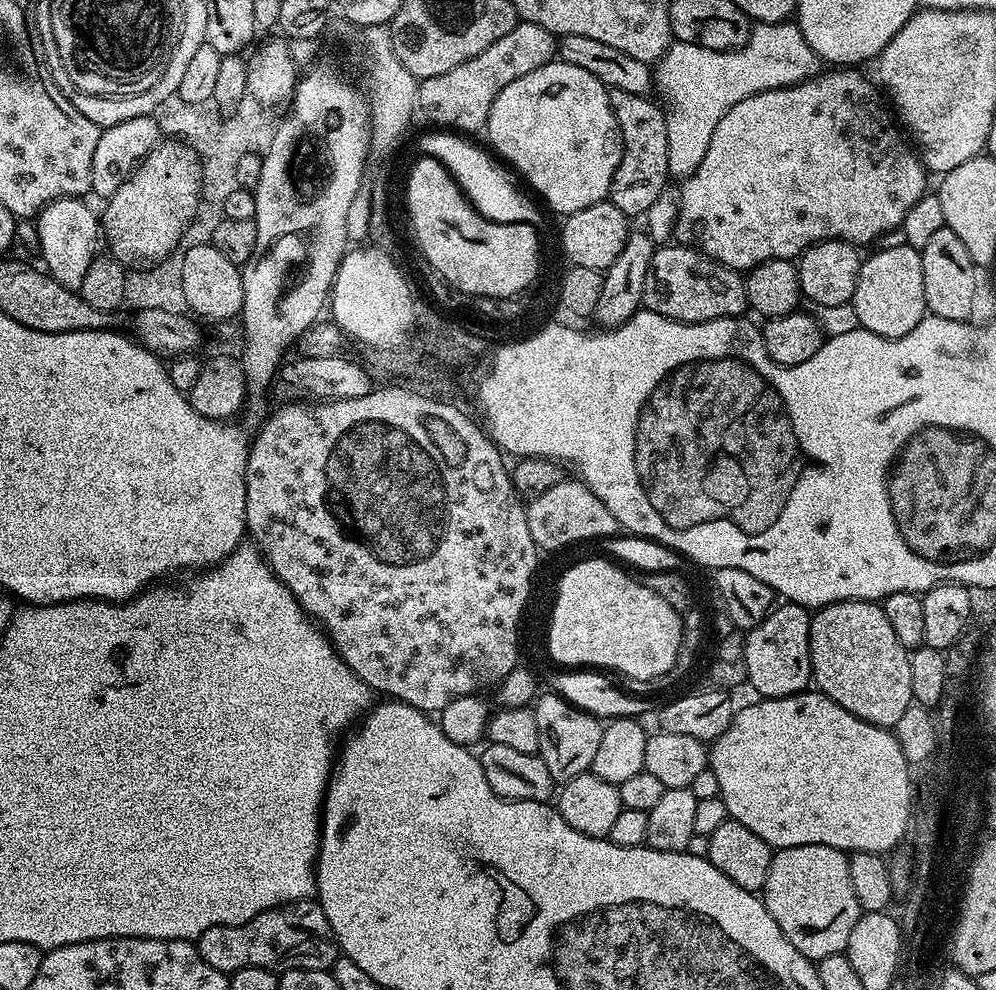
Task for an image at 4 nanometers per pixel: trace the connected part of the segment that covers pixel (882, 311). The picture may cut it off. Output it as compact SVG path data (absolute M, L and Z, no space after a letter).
M897 242L893 248L884 248L881 252L876 252L869 260L867 257L861 263L858 282L850 304L851 307L856 307L856 316L860 319L857 320L859 327L886 338L902 338L902 334L910 334L910 330L914 330L914 326L918 326L920 319L926 315L920 249L912 248L903 242Z

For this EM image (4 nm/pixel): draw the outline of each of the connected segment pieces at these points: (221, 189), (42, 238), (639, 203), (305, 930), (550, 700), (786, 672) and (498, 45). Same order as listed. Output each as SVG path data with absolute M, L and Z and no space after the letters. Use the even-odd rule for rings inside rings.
M180 95L166 98L153 112L163 135L170 138L185 138L186 142L199 152L203 162L203 184L200 191L198 210L190 226L180 239L181 249L192 249L211 243L215 227L225 218L227 196L239 188L237 172L239 159L246 155L261 153L268 147L275 132L273 121L270 122L267 109L253 97L246 96L239 101L240 117L232 114L224 119L223 109L216 104L183 102ZM196 130L203 130L204 136L193 136Z
M64 197L52 200L46 207L41 208L36 217L39 234L39 251L42 252L45 269L48 274L60 284L78 290L90 262L98 254L100 243L100 220L93 210L86 204L87 201L79 197Z
M611 89L608 93L614 118L622 134L622 158L612 179L610 202L629 218L643 217L654 206L658 194L669 187L668 159L666 158L666 112L647 95L630 94L626 90Z
M312 898L268 908L250 922L235 924L232 928L210 926L210 930L203 932L199 940L195 941L195 946L206 963L225 974L243 968L261 968L277 974L295 968L322 972L331 969L342 956L322 906Z
M543 692L535 697L532 708L538 722L538 755L542 762L546 762L546 770L550 770L553 781L563 782L591 769L594 753L602 742L604 724L592 714L576 708L556 692Z
M787 602L773 607L758 627L751 629L744 638L745 670L747 683L757 692L757 697L774 702L778 698L798 696L809 691L813 683L810 662L809 609Z
M517 22L510 30L510 34L506 34L495 40L490 46L486 46L486 50L482 50L482 54L454 66L454 70L446 70L446 74L438 74L434 78L419 81L416 85L415 107L419 111L421 108L425 118L433 120L441 129L455 130L460 134L472 134L468 132L476 132L479 128L481 131L487 125L488 111L494 98L498 98L498 94L502 94L502 90L506 90L506 86L510 86L510 82L514 82L514 78L522 78L522 74L530 74L530 70L538 70L538 66L552 63L557 52L558 40L551 32L537 24Z

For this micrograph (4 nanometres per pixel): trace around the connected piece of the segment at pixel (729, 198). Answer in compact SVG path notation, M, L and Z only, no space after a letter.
M824 70L802 81L801 84L791 84L788 88L771 88L738 102L738 106L730 106L730 110L726 110L726 114L718 122L718 126L714 126L710 146L706 150L706 158L702 158L698 170L694 170L692 176L683 177L681 184L684 185L678 188L680 202L678 220L681 225L697 224L700 227L699 251L720 264L725 264L727 268L744 274L757 268L762 262L795 261L801 252L805 252L813 244L820 244L824 240L844 240L848 244L863 246L863 244L870 243L871 240L878 239L879 236L886 235L887 232L894 231L895 228L897 231L903 225L906 214L910 214L910 206L914 206L914 202L918 202L929 191L928 179L930 176L919 155L911 147L908 149L904 145L904 140L900 137L901 129L894 123L877 85L873 84L860 73L860 70Z

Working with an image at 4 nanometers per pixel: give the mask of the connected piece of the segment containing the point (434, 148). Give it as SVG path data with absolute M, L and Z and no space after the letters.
M436 130L433 136L421 138L419 151L423 155L433 156L435 160L446 165L460 189L464 191L464 195L487 220L497 220L503 224L535 225L536 212L532 209L531 202L516 189L515 182L495 164L497 161L491 155L488 157L482 149L475 148L468 140L471 139L460 134Z

